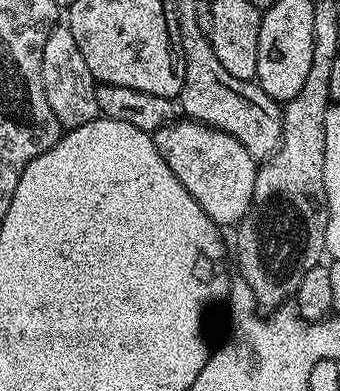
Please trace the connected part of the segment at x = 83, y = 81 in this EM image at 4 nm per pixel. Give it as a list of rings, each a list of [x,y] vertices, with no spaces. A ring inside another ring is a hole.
[[[57,24],[50,39],[46,39],[46,51],[42,51],[42,83],[46,103],[50,103],[50,111],[54,111],[65,130],[77,129],[101,116],[96,98],[98,82],[90,67],[86,67],[86,59],[82,59],[82,51],[78,51],[78,42],[74,40],[67,24]]]

